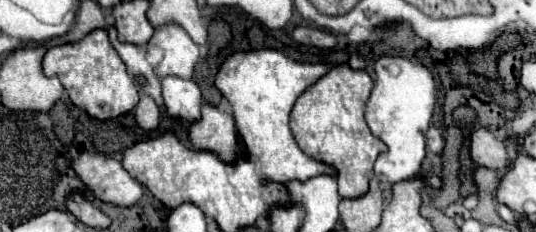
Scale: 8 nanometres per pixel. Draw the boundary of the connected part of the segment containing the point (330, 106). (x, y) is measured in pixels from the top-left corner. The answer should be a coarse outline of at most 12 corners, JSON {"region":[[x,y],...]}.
{"region":[[337,65],[291,111],[297,145],[367,193],[387,145],[363,117],[373,79]]}

